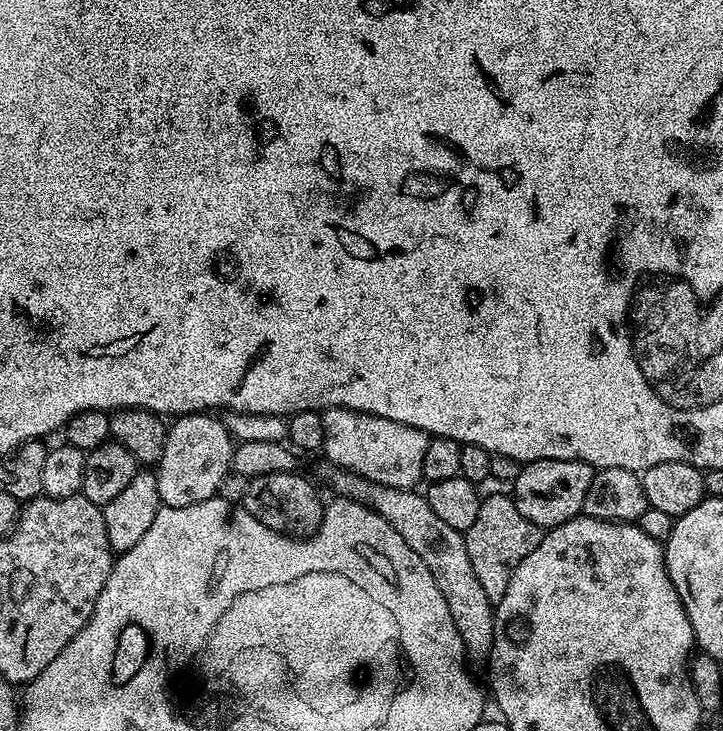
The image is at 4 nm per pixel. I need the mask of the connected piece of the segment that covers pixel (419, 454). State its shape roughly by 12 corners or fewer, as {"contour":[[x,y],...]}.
{"contour":[[326,408],[322,456],[371,484],[415,489],[427,432]]}

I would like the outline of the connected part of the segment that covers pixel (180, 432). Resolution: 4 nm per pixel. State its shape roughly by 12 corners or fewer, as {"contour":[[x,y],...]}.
{"contour":[[207,411],[175,417],[154,465],[161,505],[213,499],[234,437]]}

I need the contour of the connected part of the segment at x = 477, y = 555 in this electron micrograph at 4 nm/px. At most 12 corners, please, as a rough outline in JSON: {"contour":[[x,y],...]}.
{"contour":[[512,496],[486,497],[464,533],[495,606],[542,529]]}

